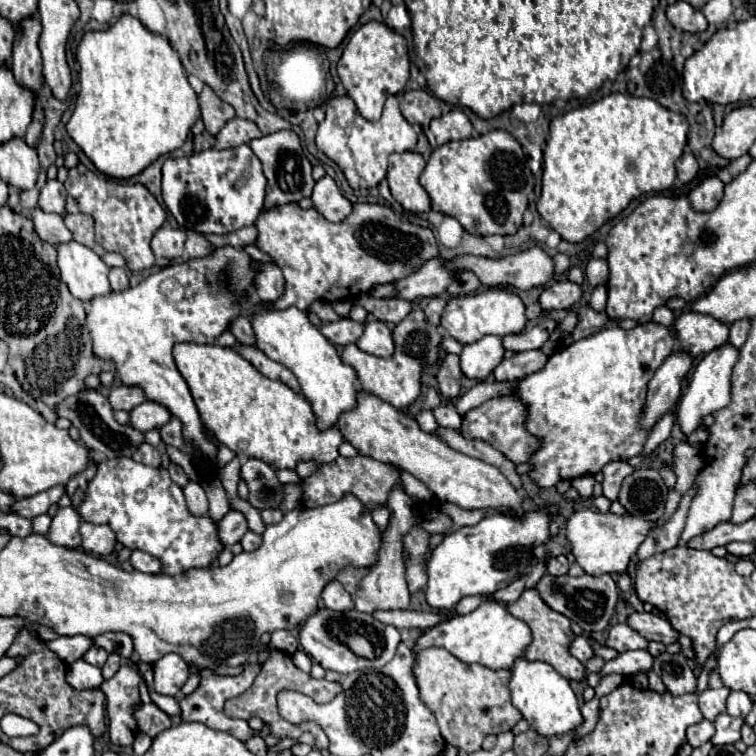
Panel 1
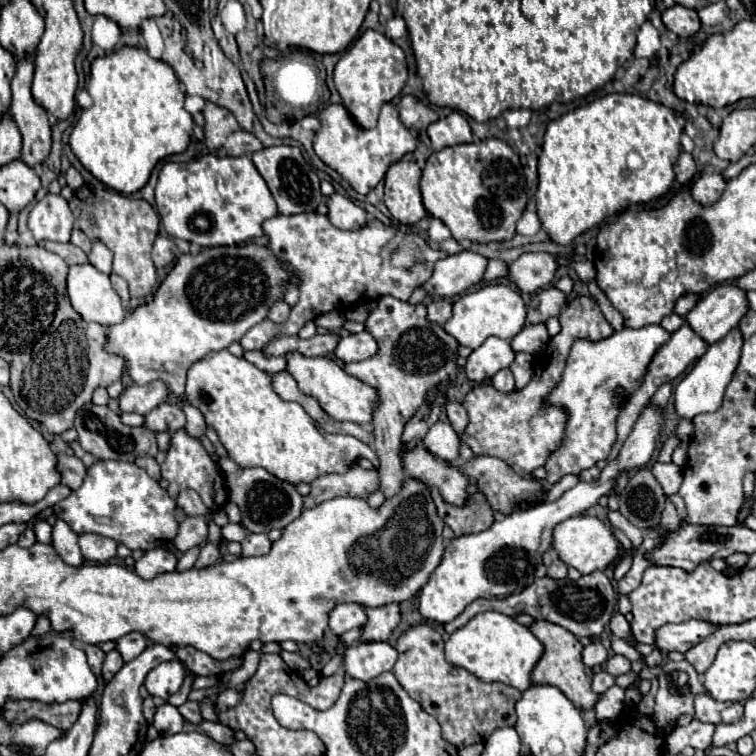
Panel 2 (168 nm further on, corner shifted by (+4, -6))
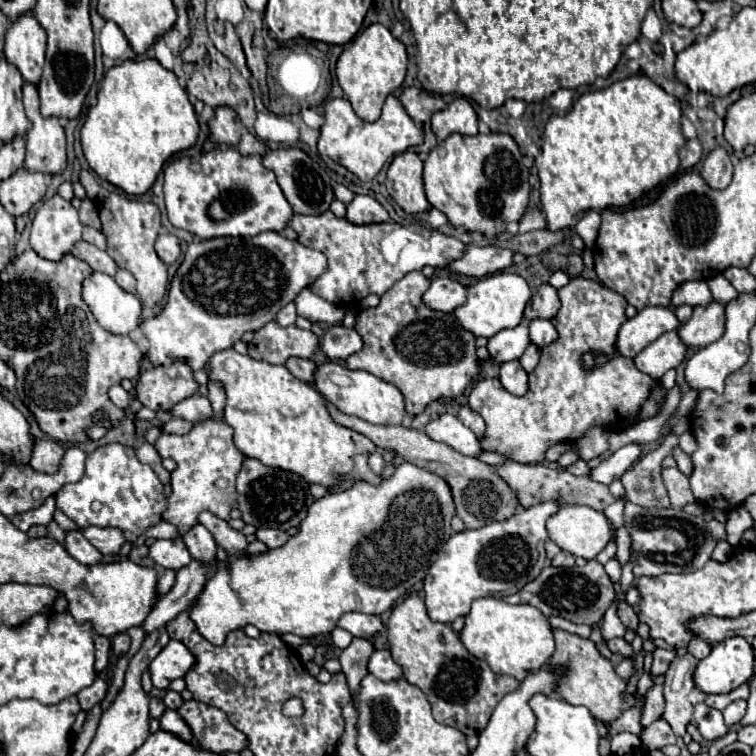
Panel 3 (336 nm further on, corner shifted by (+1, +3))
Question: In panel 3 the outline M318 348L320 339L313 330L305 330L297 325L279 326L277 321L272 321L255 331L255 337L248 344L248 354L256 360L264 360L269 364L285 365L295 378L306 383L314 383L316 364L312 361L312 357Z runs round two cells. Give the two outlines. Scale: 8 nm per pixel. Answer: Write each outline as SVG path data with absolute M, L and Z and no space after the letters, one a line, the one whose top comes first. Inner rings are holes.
M272 321L255 331L248 344L248 354L269 364L284 365L293 356L312 359L318 348L320 339L313 330L297 325L279 326L277 321Z
M296 356L289 357L289 359L284 362L285 368L295 376L295 378L306 382L314 383L314 373L316 370L316 364L312 359L304 359Z

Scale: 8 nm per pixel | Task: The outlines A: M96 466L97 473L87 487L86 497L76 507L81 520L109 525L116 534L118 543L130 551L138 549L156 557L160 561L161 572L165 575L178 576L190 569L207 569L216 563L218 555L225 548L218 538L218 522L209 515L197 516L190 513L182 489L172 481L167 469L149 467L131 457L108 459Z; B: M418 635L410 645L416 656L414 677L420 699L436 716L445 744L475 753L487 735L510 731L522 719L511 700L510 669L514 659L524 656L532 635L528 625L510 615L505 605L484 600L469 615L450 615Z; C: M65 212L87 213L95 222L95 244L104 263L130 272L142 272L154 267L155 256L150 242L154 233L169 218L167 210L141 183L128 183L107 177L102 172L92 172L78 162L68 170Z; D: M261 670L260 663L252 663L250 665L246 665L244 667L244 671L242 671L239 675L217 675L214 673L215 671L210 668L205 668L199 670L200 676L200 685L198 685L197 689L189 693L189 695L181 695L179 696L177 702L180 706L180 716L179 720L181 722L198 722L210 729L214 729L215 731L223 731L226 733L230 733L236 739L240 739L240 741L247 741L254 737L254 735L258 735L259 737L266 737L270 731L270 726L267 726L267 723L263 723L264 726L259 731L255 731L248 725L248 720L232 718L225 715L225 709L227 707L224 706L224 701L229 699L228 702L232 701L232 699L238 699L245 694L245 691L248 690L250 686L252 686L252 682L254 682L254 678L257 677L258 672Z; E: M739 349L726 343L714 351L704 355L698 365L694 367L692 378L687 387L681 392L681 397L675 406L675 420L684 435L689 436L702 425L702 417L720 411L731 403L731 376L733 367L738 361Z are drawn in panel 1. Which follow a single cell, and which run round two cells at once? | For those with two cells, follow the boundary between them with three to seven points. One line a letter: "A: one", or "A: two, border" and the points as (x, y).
A: one
B: two, border (416, 656), (428, 646), (442, 646), (464, 662), (477, 662), (492, 669), (509, 670)
C: two, border (98, 249), (102, 248), (118, 252), (126, 261), (127, 269)
D: one
E: one

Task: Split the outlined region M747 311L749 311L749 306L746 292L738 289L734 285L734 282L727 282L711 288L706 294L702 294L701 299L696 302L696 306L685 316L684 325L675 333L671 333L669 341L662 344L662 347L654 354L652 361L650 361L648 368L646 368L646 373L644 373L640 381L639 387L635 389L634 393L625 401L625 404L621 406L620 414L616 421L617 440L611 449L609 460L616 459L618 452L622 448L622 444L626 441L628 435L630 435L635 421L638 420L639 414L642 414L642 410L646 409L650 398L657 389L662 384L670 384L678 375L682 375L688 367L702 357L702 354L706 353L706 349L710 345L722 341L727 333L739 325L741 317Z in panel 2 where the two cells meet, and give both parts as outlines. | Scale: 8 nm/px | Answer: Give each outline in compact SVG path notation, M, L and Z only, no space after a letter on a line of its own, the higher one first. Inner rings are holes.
M727 282L715 288L711 288L706 294L702 294L701 299L696 302L696 306L685 316L685 323L706 343L714 345L722 341L726 334L739 325L741 317L749 311L746 292L738 289L734 282Z
M684 322L684 325L682 325L680 329L675 333L671 333L669 341L662 344L662 347L660 347L656 354L654 354L654 357L652 357L652 361L650 361L648 368L646 368L646 373L644 373L639 387L635 389L634 393L632 393L625 401L625 404L621 406L620 414L616 421L617 440L611 449L609 460L616 459L618 452L620 452L620 449L622 448L622 444L626 441L628 435L630 435L630 432L635 425L635 421L638 420L639 414L642 414L642 410L646 409L646 406L650 402L650 398L657 389L659 389L662 384L670 384L673 379L678 377L678 375L682 375L688 367L702 357L702 354L706 353L708 347L709 345L706 345L706 343L692 331L688 323Z

